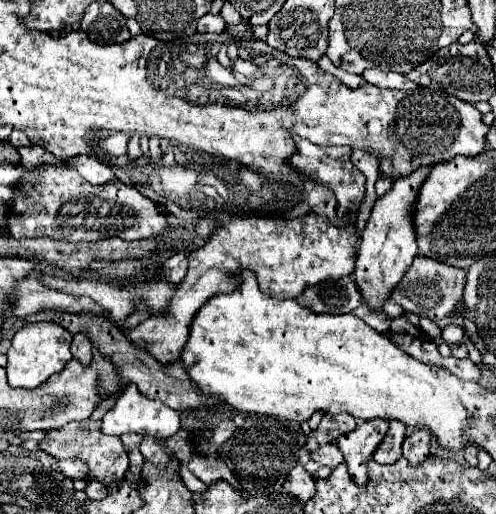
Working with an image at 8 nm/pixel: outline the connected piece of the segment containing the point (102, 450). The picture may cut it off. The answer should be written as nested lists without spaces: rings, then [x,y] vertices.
[[[110,403],[96,407],[96,411],[90,415],[90,419],[86,419],[82,423],[66,423],[60,429],[48,431],[48,435],[38,443],[40,449],[48,451],[56,459],[82,459],[92,469],[92,475],[104,485],[124,479],[130,465],[128,465],[128,455],[126,455],[126,449],[122,447],[120,437],[106,437],[100,431],[100,419],[104,417],[104,407],[108,407],[108,405]]]

